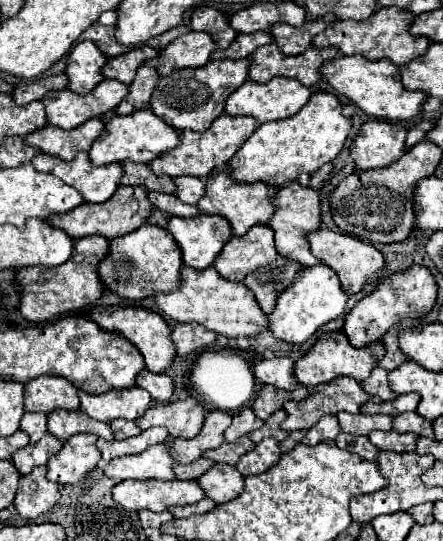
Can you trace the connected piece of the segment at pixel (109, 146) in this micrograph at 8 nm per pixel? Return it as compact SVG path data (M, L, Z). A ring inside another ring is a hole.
M145 108L145 110L137 110L129 116L113 116L105 124L105 136L101 132L101 136L93 142L93 146L89 150L89 158L95 166L107 166L107 164L121 162L121 160L149 164L153 158L175 148L177 144L179 144L179 130L167 126L153 112L149 112L149 108Z

